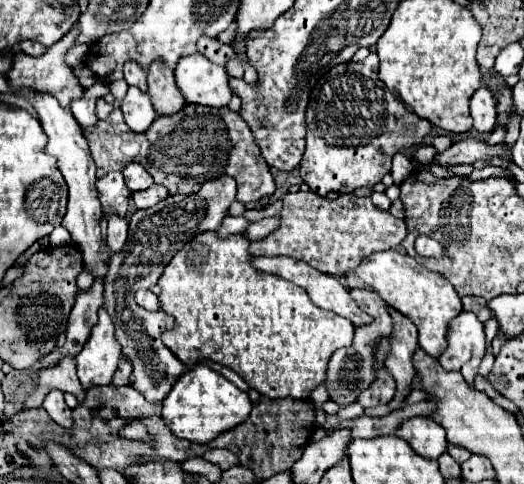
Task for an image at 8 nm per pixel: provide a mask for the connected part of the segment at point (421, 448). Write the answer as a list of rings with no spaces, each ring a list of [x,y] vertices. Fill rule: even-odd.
[[[413,417],[407,419],[397,435],[405,439],[415,453],[427,459],[437,459],[445,449],[447,449],[447,439],[445,439],[445,429],[435,423],[429,417]]]

